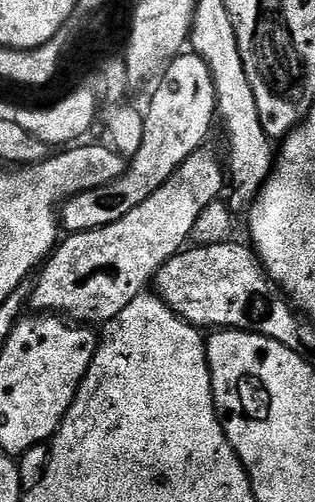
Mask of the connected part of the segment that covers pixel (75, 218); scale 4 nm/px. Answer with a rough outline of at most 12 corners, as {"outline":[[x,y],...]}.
{"outline":[[207,63],[165,66],[125,172],[60,206],[69,233],[135,211],[205,140]]}

